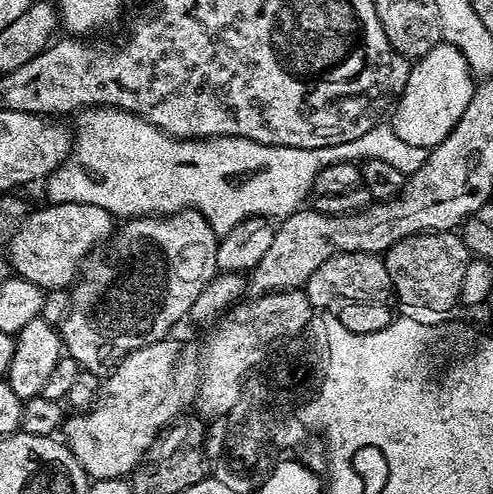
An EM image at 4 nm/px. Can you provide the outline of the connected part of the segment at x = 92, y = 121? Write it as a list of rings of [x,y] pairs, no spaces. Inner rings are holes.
[[[84,108],[74,113],[75,128],[73,127],[73,143],[69,153],[69,162],[64,163],[57,171],[52,172],[45,181],[47,187],[47,200],[53,204],[88,204],[89,206],[101,206],[101,210],[110,212],[115,218],[134,218],[136,216],[169,216],[173,212],[182,212],[185,208],[194,208],[207,219],[209,226],[216,234],[222,234],[233,230],[233,226],[237,226],[237,222],[245,222],[254,216],[262,216],[264,218],[282,218],[291,216],[294,212],[300,211],[304,207],[303,199],[312,195],[315,187],[315,179],[317,174],[321,174],[321,170],[325,166],[333,166],[337,162],[363,162],[371,159],[380,159],[381,162],[389,162],[395,166],[397,170],[410,174],[416,172],[425,162],[428,154],[428,149],[421,146],[413,146],[410,142],[405,142],[402,138],[397,138],[397,134],[391,128],[390,123],[380,122],[373,125],[369,130],[365,130],[365,134],[361,134],[361,138],[353,138],[353,142],[341,142],[337,146],[321,146],[320,148],[298,148],[297,146],[269,146],[261,142],[253,142],[249,138],[241,138],[240,136],[211,136],[208,140],[178,140],[176,136],[165,134],[157,126],[153,126],[149,121],[136,114],[136,112],[126,112],[120,108]]]

